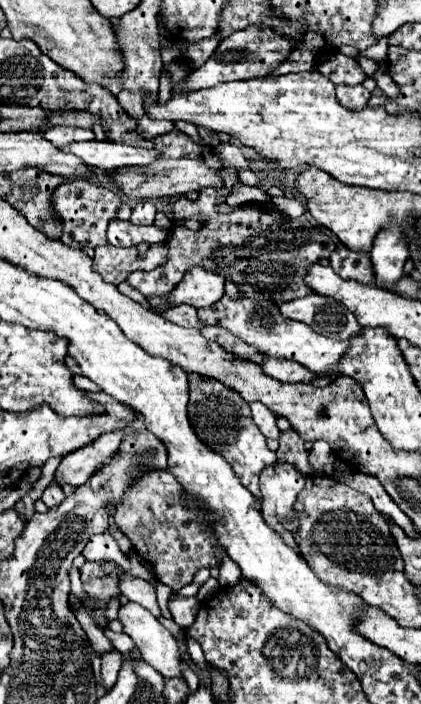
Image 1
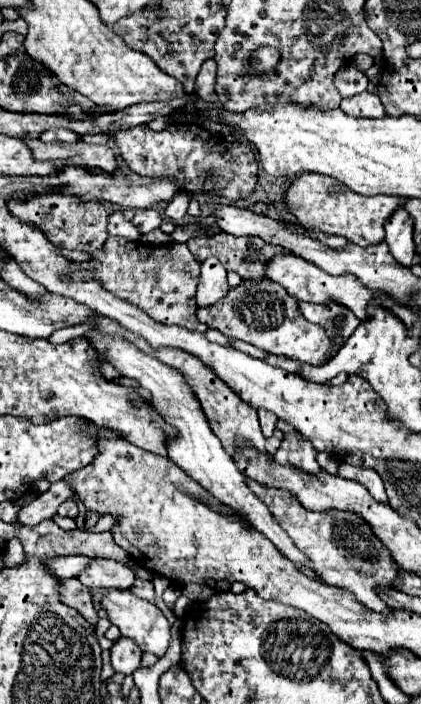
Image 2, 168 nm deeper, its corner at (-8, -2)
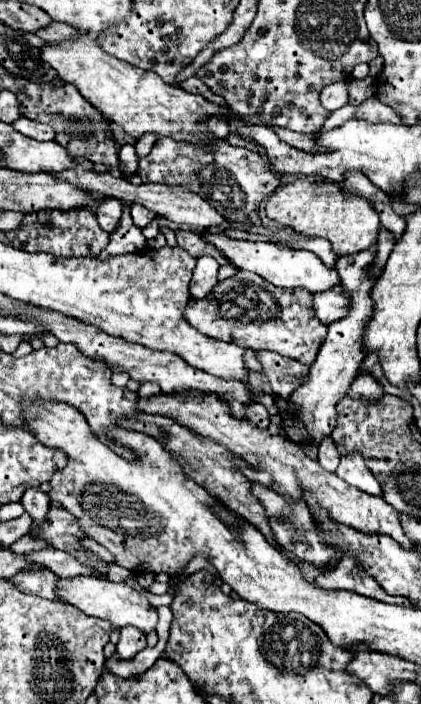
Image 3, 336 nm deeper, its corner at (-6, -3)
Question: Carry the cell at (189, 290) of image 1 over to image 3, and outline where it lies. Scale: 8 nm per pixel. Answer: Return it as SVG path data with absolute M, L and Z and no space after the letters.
M200 256L196 260L196 268L194 268L192 282L190 282L190 294L194 298L204 298L216 286L218 268L220 268L218 262L210 256Z

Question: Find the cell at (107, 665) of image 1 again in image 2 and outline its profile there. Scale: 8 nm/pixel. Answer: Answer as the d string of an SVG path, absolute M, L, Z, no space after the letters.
M120 637L114 645L112 645L112 667L116 673L122 675L132 675L138 667L140 667L140 659L142 659L142 651L136 647L136 643L132 643L132 639Z

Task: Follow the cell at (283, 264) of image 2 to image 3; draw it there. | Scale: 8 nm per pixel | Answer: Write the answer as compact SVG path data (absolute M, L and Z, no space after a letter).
M208 230L200 232L200 238L204 242L214 244L236 268L240 270L248 270L254 272L258 276L262 276L266 282L278 286L278 288L306 288L308 292L316 294L316 292L324 292L330 290L332 286L336 286L340 282L338 272L334 268L326 268L322 264L322 260L318 260L318 256L314 256L312 252L306 250L292 250L292 248L278 248L276 244L268 244L268 242L248 242L248 240L232 240L226 234L212 234Z

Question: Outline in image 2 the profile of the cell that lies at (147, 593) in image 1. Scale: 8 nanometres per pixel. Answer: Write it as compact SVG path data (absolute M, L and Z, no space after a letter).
M92 559L92 563L78 577L86 587L106 587L106 589L130 589L136 581L134 571L110 559Z

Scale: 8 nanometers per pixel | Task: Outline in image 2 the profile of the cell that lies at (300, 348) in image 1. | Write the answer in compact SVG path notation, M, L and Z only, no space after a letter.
M270 279L242 281L238 287L230 289L226 297L220 299L216 305L198 309L198 319L208 327L218 329L226 337L242 339L268 353L284 355L300 363L322 365L330 359L332 341L328 339L324 329L308 323L298 309L298 301L290 297L284 287L272 283Z

